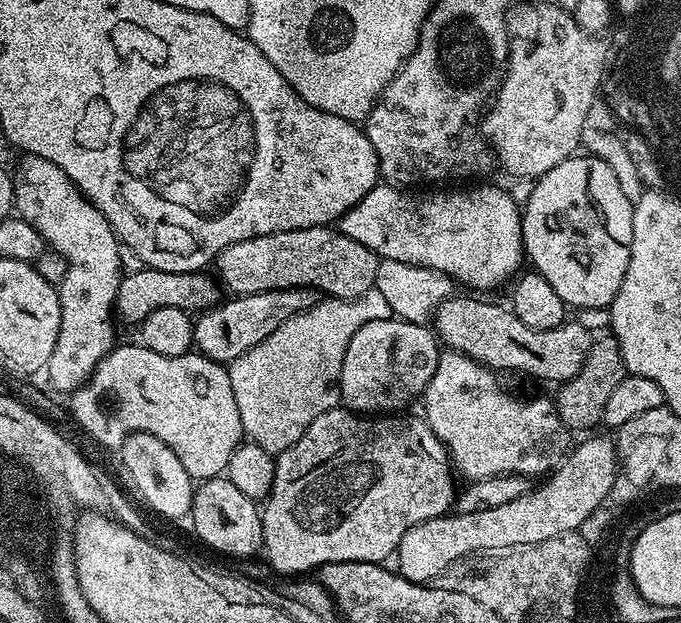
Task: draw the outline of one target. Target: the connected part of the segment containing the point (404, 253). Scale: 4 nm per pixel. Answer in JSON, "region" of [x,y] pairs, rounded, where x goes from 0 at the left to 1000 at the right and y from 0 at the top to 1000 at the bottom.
{"region":[[[554,292],[549,300],[537,311],[537,318],[532,318],[532,324],[526,324],[514,337],[508,337],[496,355],[496,369],[502,376],[508,376],[514,382],[520,382],[520,388],[532,388],[532,395],[537,395],[545,404],[552,406],[558,417],[579,416],[583,421],[602,422],[614,429],[626,429],[631,433],[646,435],[668,453],[671,457],[683,456],[683,464],[698,465],[700,470],[711,472],[715,462],[734,462],[747,454],[765,435],[767,425],[771,422],[769,384],[767,382],[767,345],[765,329],[759,327],[750,307],[743,300],[733,302],[728,295],[705,295],[700,302],[670,302],[665,308],[640,308],[646,305],[595,305],[592,300],[573,295],[568,292]]]}

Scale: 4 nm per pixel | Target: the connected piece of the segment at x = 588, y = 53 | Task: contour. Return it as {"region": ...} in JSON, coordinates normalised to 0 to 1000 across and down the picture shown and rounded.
{"region":[[[815,3],[767,6],[747,21],[749,75],[743,114],[734,144],[712,178],[703,207],[730,257],[758,286],[786,286],[814,273],[819,260],[847,249],[862,205],[866,170],[878,159],[884,141],[883,82],[887,64],[856,51],[838,19],[825,16]]]}

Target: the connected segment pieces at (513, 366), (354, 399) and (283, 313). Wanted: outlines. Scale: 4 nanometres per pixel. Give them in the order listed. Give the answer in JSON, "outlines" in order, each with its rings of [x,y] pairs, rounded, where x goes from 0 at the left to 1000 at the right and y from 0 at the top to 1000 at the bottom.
{"outlines":[[[[699,472],[681,474],[687,475],[658,475],[639,494],[637,533],[653,560],[684,568],[720,592],[771,597],[787,610],[827,613],[855,594],[872,544],[871,535],[863,535],[855,522],[830,517],[808,530],[784,530],[784,523],[772,523],[767,510],[756,507],[750,493],[721,488],[711,482],[717,478]]],[[[577,510],[537,517],[502,575],[499,639],[504,653],[524,665],[581,665],[604,642],[615,644],[646,579],[649,559],[633,525]]],[[[421,462],[420,465],[391,465],[366,475],[342,474],[341,482],[330,480],[319,486],[316,494],[307,494],[286,509],[285,554],[286,563],[295,571],[307,571],[311,578],[339,581],[348,578],[361,562],[379,555],[414,517],[432,510],[439,501],[454,501],[463,488],[470,486],[473,475],[461,462]]]]}

